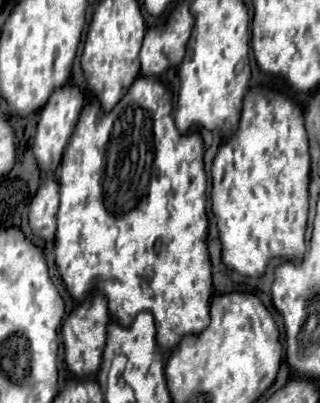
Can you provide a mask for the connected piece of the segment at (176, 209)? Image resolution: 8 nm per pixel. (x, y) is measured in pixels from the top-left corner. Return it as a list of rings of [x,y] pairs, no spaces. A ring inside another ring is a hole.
[[[138,77],[128,93],[122,97],[122,101],[106,115],[100,109],[98,101],[90,101],[78,119],[76,131],[64,151],[62,165],[58,171],[58,183],[60,183],[60,211],[58,211],[58,229],[56,229],[56,265],[60,271],[60,277],[64,279],[64,285],[72,299],[84,301],[86,293],[102,293],[108,301],[108,309],[114,321],[120,325],[130,325],[134,319],[134,313],[140,311],[152,311],[156,319],[156,341],[164,353],[174,351],[180,345],[180,339],[186,335],[198,335],[206,325],[210,323],[208,307],[212,299],[212,273],[210,273],[210,259],[208,259],[208,247],[206,247],[206,171],[204,171],[204,143],[198,131],[186,131],[180,133],[174,123],[174,107],[172,107],[172,93],[166,85],[152,77]]]

